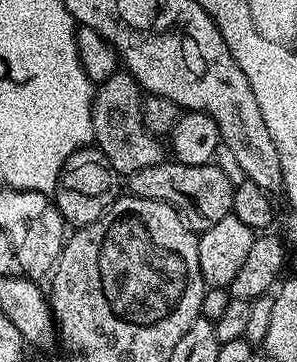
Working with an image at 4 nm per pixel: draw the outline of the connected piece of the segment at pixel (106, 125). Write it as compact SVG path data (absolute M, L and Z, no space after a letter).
M118 70L111 78L98 83L92 100L92 132L94 145L107 158L108 164L123 176L138 172L146 166L164 161L164 144L149 134L141 121L143 90L129 72Z

